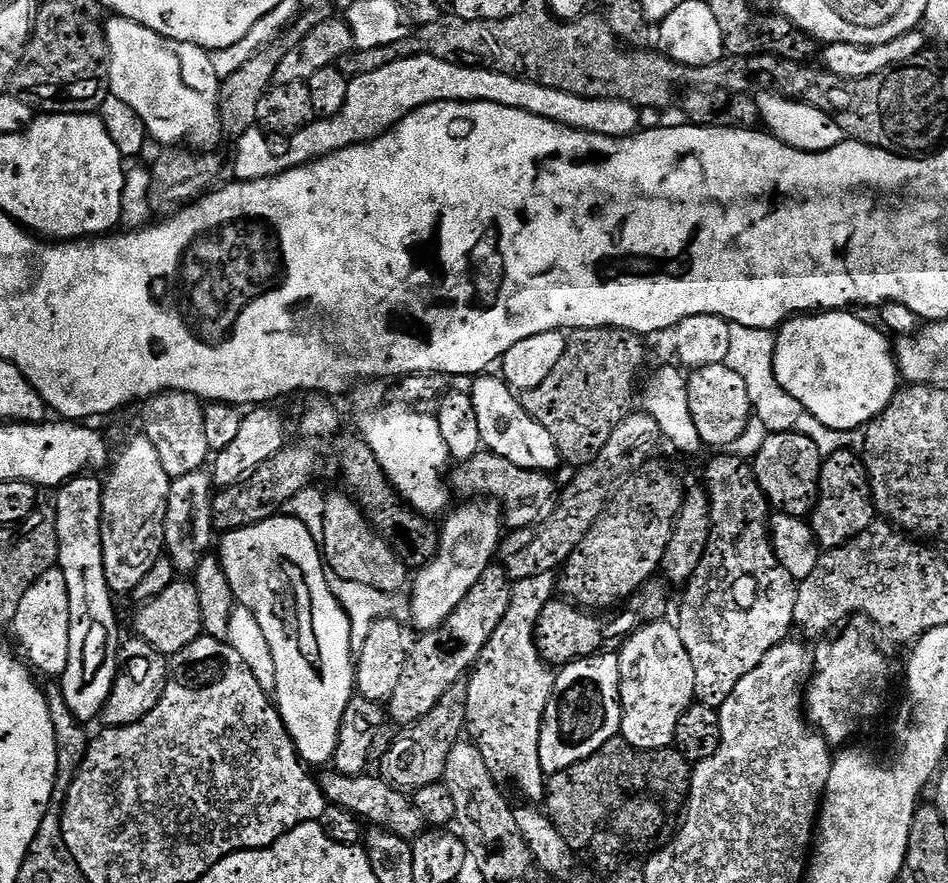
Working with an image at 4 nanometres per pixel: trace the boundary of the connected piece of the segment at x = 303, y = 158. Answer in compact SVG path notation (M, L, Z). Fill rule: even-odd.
M408 56L404 60L390 62L390 66L382 66L382 70L374 70L374 74L351 77L342 110L333 116L313 119L304 128L293 132L290 150L285 155L274 158L266 150L265 133L259 127L246 130L246 134L242 134L234 144L236 157L232 160L232 168L236 171L235 179L261 180L263 176L277 176L289 168L298 168L301 164L329 156L343 148L366 144L391 130L399 120L414 110L443 100L494 102L498 106L517 108L553 120L568 128L575 128L577 132L603 136L630 136L641 127L641 113L633 104L621 100L582 98L578 94L550 90L546 86L515 80L485 68L467 68L464 64L451 64L433 56Z

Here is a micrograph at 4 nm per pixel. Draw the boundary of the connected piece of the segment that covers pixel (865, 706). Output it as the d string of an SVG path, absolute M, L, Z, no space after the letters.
M852 628L849 632L841 631L837 640L825 639L814 648L814 667L806 685L806 719L829 745L847 745L871 720L880 716L884 703L888 700L888 691L892 688L892 664L859 632Z

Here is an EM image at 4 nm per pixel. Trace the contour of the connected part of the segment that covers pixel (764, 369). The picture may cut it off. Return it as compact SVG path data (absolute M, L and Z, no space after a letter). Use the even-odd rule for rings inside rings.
M730 324L730 351L726 354L724 363L734 370L746 382L746 391L750 394L752 411L755 419L766 426L771 434L774 432L793 431L805 412L804 407L778 382L774 374L774 350L776 349L776 332L771 328L755 328L754 326L738 326Z

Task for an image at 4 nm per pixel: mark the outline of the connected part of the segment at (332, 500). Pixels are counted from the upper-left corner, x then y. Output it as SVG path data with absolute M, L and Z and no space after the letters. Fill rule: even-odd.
M347 494L329 495L325 502L325 534L322 555L327 567L339 578L350 582L360 582L372 586L375 590L387 593L399 593L409 583L410 570L396 557L389 541L383 540L372 529L364 511ZM405 583L405 584L404 584ZM404 584L404 587L402 587Z

